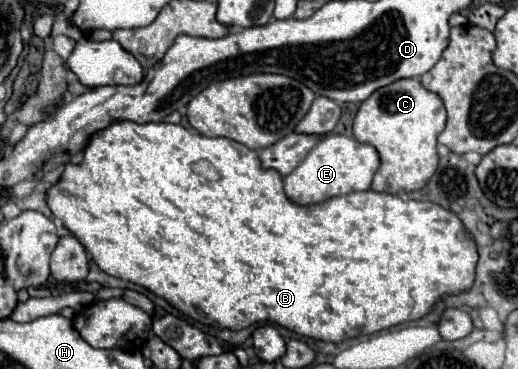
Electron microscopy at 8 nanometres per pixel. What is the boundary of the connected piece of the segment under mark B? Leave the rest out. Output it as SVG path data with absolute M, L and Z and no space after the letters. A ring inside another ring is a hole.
M117 122L99 134L95 134L85 150L85 160L81 164L67 164L61 180L47 192L47 204L55 218L79 238L79 242L91 252L97 266L121 280L129 280L153 292L155 296L167 300L185 316L213 326L217 330L243 330L253 324L281 324L287 330L293 330L301 336L323 340L323 342L343 342L345 338L375 334L403 322L419 320L427 316L433 306L443 300L447 294L467 292L475 282L475 268L479 262L479 252L475 248L473 236L463 228L463 222L455 212L435 204L435 202L417 202L401 200L393 194L379 194L373 190L351 192L345 196L329 198L315 206L295 206L283 192L283 180L275 170L263 170L257 158L257 152L247 146L227 140L227 138L207 138L185 130L181 124L135 124L135 122ZM207 160L207 178L195 172L195 164ZM457 232L465 232L465 238L457 238Z

